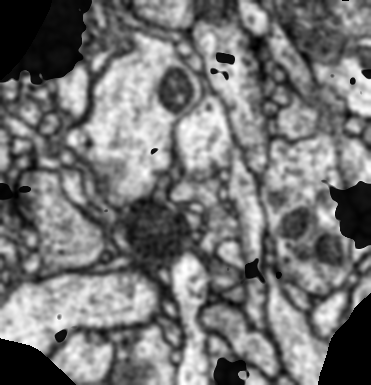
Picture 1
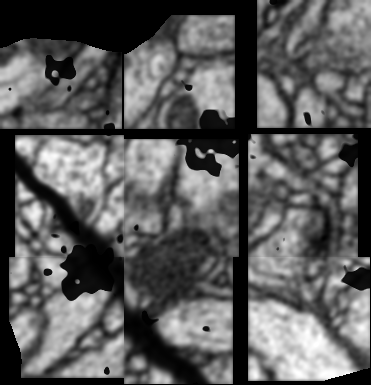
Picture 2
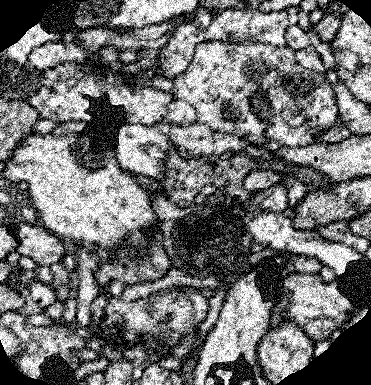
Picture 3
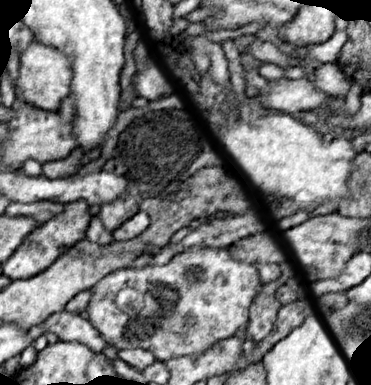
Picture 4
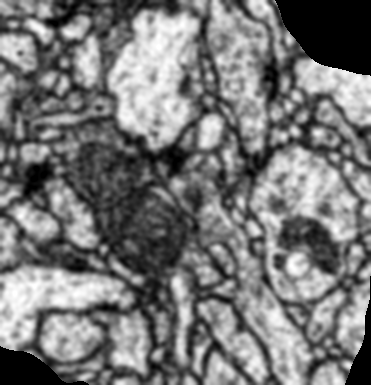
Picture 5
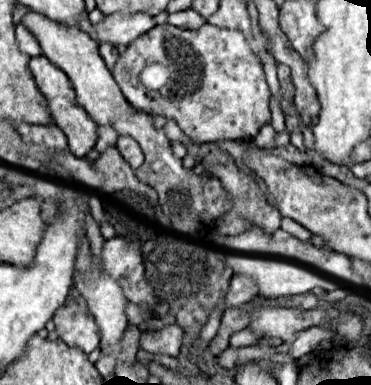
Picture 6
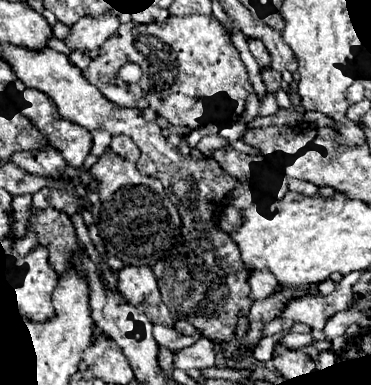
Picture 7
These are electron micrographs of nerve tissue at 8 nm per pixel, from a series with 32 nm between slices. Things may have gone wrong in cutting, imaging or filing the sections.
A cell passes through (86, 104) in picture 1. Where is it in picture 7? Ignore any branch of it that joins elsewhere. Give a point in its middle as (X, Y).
(314, 310)

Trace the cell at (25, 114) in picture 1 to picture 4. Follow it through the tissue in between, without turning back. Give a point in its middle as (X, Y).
(265, 52)

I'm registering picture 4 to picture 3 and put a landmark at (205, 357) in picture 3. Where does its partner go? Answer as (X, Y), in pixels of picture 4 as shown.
(118, 41)

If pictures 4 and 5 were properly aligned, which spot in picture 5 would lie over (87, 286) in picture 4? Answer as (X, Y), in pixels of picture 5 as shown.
(280, 304)

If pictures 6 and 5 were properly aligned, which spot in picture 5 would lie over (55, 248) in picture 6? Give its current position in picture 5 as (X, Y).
(68, 292)

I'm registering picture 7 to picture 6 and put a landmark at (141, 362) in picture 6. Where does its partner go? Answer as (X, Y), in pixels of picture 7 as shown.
(179, 380)

